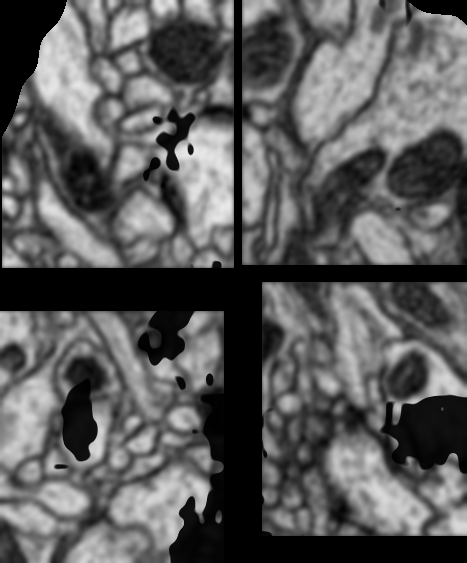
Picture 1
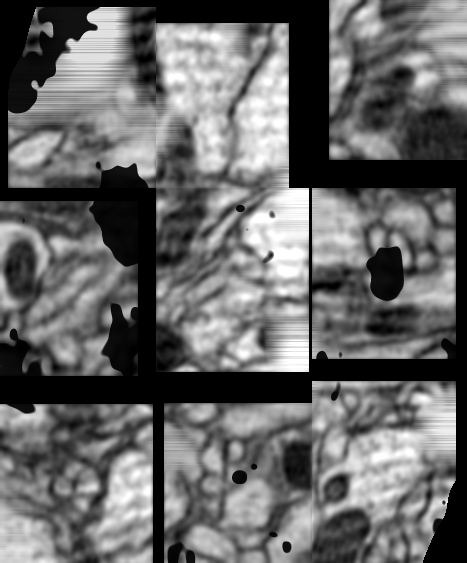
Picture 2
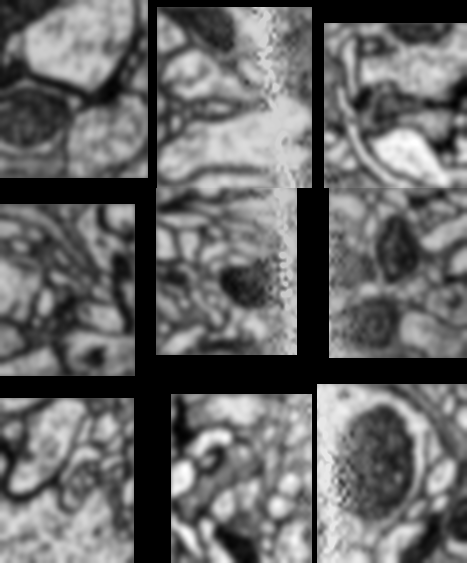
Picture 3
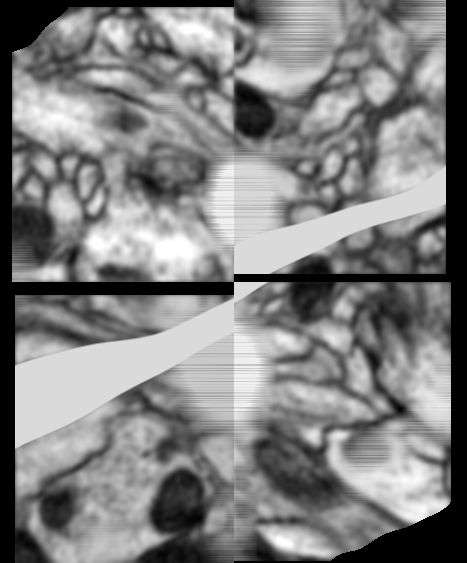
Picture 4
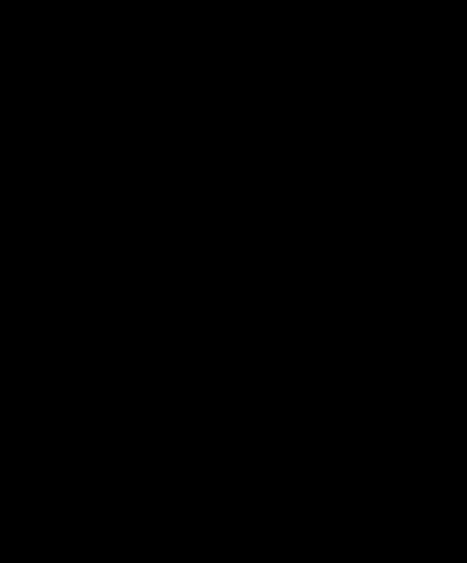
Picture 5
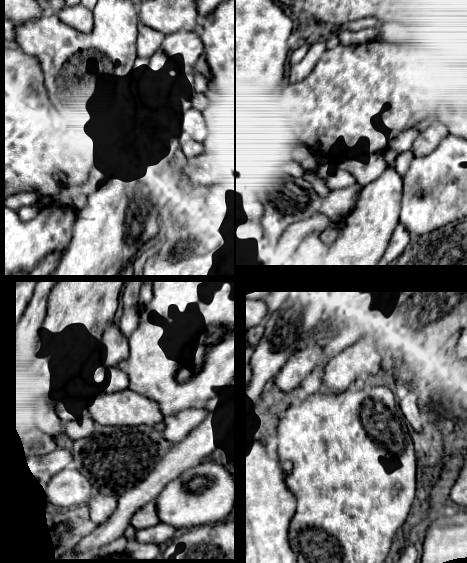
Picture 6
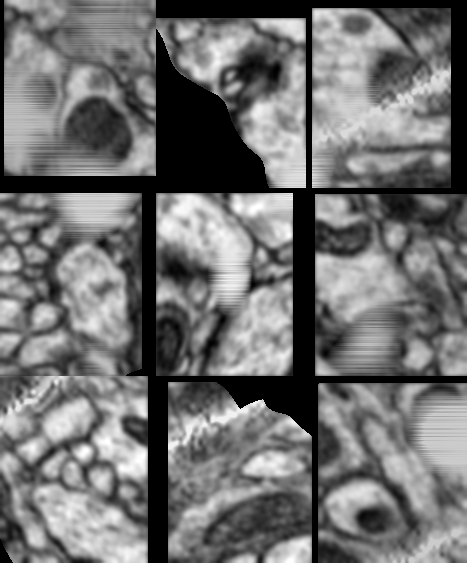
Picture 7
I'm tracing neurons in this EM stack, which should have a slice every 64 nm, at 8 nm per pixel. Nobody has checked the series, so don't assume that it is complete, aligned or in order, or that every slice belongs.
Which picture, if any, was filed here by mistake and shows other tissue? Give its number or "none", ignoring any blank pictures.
3

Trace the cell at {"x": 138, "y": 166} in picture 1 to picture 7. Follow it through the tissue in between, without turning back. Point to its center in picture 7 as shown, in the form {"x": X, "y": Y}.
{"x": 100, "y": 477}

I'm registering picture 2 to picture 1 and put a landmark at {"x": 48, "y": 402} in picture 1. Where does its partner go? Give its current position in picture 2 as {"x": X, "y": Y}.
{"x": 300, "y": 517}

